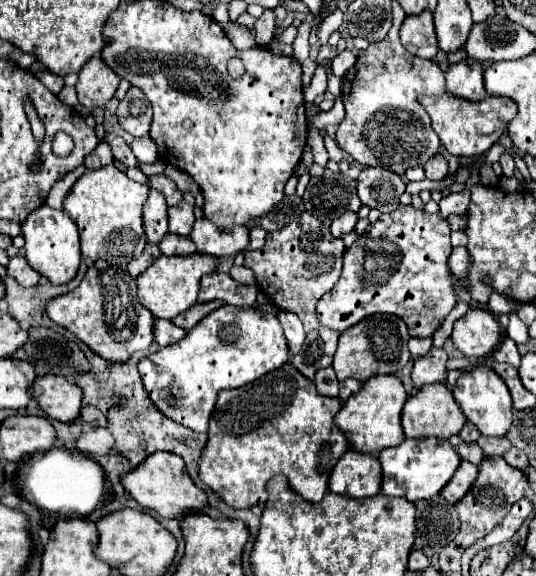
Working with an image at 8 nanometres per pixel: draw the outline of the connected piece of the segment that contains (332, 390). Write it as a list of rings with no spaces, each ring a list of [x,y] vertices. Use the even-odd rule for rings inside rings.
[[[331,367],[327,369],[319,369],[319,373],[313,379],[317,391],[325,397],[337,397],[339,395],[339,381],[335,377],[335,371]]]

